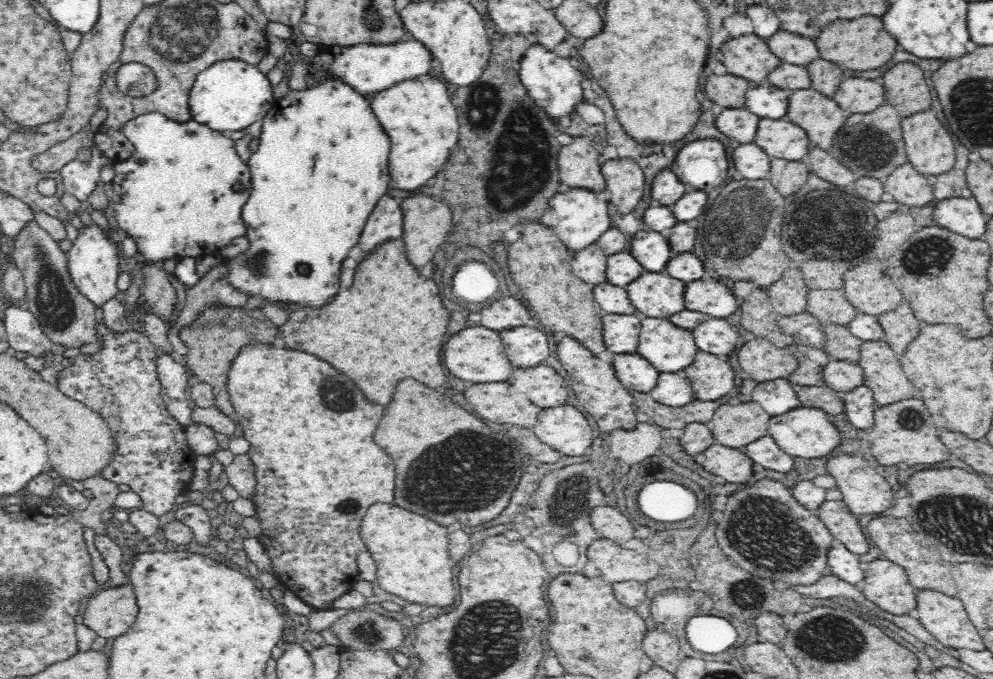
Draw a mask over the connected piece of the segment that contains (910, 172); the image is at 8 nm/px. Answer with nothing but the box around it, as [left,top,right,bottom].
[883,161,935,207]

